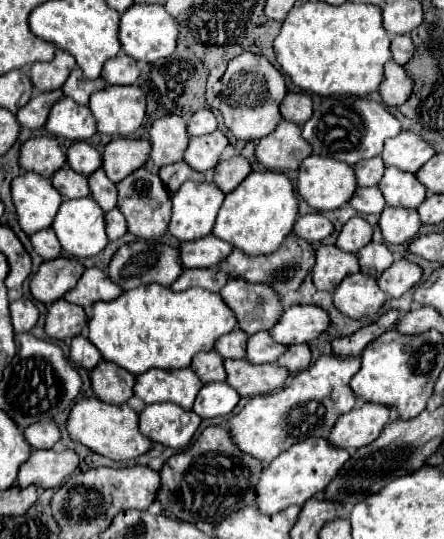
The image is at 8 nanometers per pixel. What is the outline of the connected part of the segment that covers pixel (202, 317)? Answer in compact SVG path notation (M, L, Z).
M149 284L127 290L111 302L93 304L87 338L103 354L103 360L137 376L151 368L187 368L195 354L209 352L215 340L231 332L235 324L233 312L215 292L201 288L173 292L165 286Z

